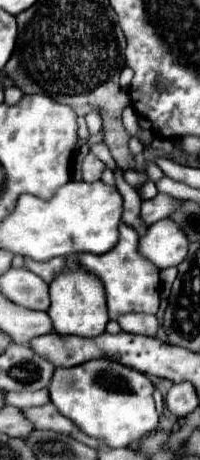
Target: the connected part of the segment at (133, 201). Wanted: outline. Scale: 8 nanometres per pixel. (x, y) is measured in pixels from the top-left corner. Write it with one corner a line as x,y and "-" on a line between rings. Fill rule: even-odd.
119,167
117,169
119,170
114,171
114,177
116,187
123,197
122,221
133,227
141,238
147,230
147,226
141,221
139,216
142,200
136,189
122,178
123,171

